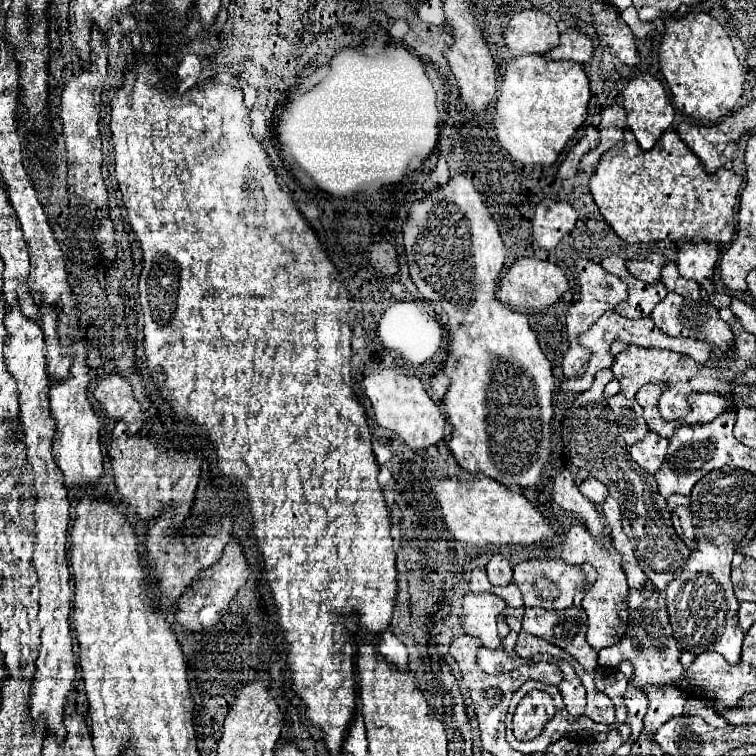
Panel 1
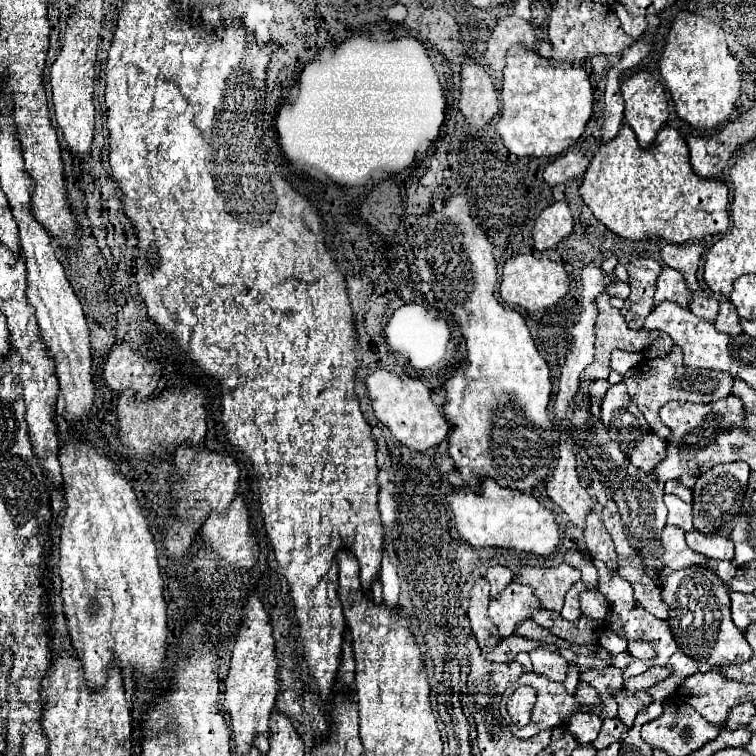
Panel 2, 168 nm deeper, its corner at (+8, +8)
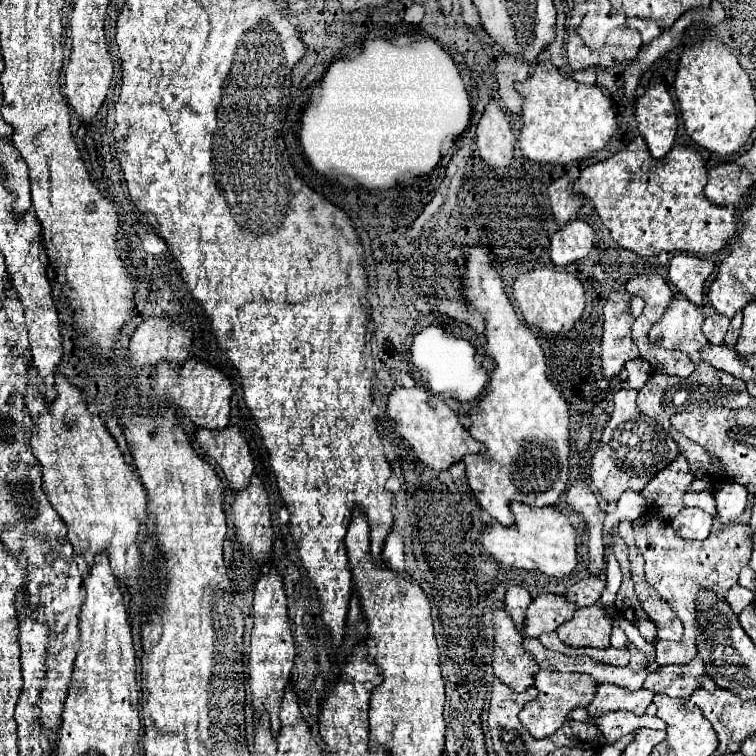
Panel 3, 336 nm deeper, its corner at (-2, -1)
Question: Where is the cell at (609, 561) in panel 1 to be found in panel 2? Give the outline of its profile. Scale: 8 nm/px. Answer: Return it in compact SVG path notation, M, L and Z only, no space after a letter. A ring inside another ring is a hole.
M586 590L580 594L580 604L582 604L582 614L586 614L592 620L604 622L608 614L608 602L598 590Z

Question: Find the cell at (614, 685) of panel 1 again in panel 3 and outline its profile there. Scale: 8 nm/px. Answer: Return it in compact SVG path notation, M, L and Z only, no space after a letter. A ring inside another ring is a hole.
M540 671L536 675L536 683L534 687L538 689L538 695L534 701L528 701L522 711L520 711L520 721L522 725L530 731L530 735L534 739L544 739L548 735L552 735L554 731L558 731L566 721L568 715L578 709L584 707L588 709L592 699L596 697L596 681L586 675L586 673L560 673L560 671Z

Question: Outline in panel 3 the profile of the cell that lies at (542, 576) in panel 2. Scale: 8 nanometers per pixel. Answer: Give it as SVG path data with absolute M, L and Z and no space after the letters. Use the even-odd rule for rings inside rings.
M586 577L586 579L574 583L572 587L568 587L564 595L576 607L588 607L588 605L594 605L600 599L604 585L606 585L604 577Z

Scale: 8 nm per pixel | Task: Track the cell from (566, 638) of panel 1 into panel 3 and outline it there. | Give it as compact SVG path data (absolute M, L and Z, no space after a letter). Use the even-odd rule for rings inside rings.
M600 605L582 607L570 621L556 629L558 637L572 647L608 649L612 635L612 619L602 613Z

